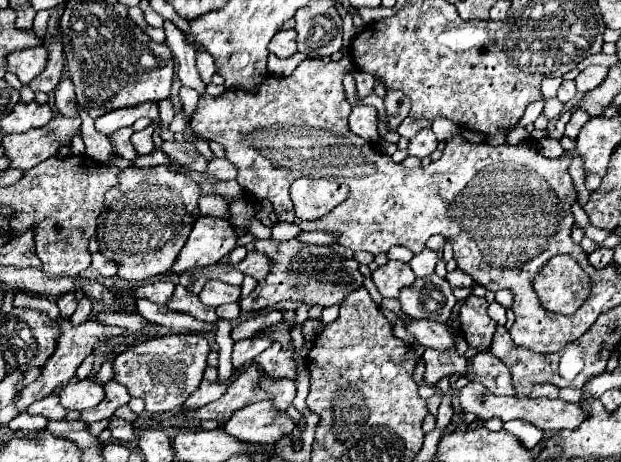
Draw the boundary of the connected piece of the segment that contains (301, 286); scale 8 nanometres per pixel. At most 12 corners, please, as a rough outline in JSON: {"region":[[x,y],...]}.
{"region":[[253,241],[273,269],[239,305],[339,305],[363,285],[329,247]]}

